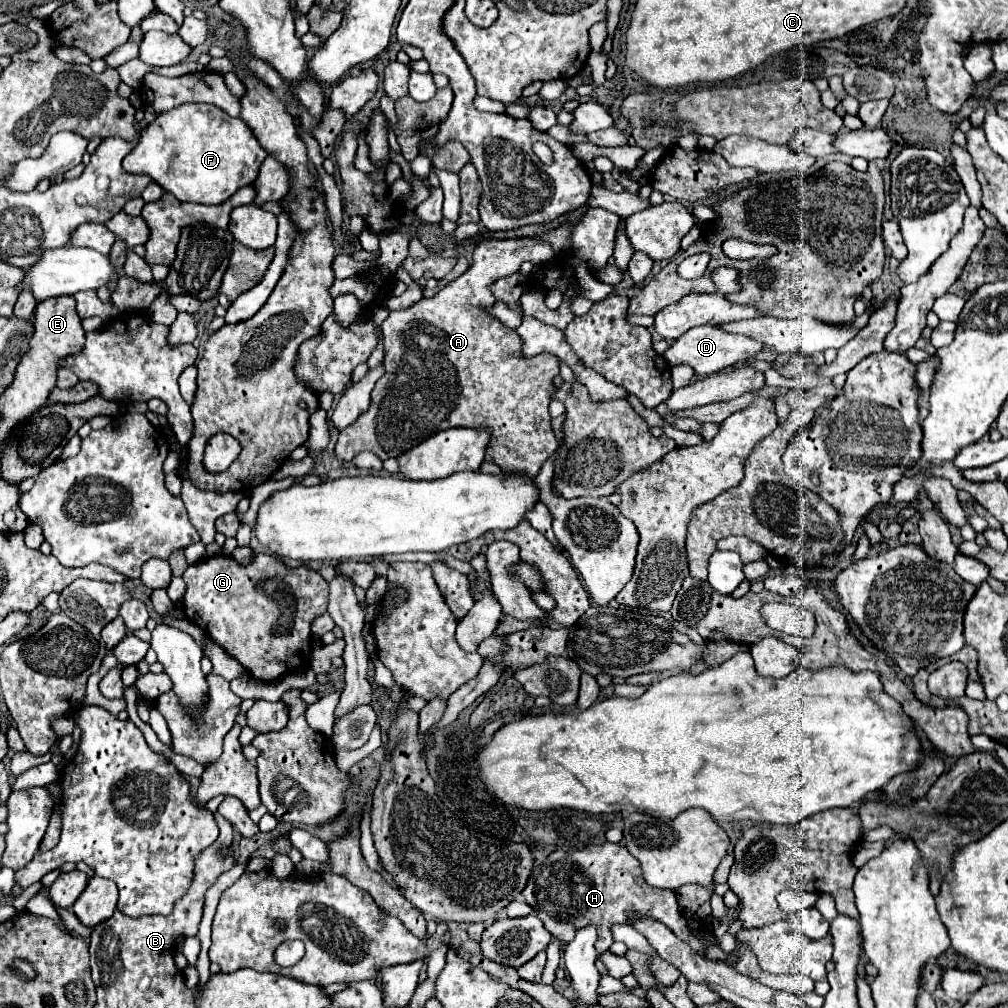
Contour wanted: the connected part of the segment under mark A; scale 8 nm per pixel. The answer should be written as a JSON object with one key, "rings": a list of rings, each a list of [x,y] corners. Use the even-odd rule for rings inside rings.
{"rings":[[[520,237],[482,241],[476,245],[470,269],[456,281],[448,283],[438,295],[430,299],[420,299],[408,309],[390,311],[390,315],[380,325],[386,349],[386,373],[382,379],[378,379],[372,391],[370,409],[362,413],[350,427],[340,431],[336,443],[336,457],[350,461],[360,451],[372,451],[384,461],[390,457],[398,457],[422,439],[446,427],[488,427],[491,439],[486,451],[486,461],[494,461],[502,471],[528,473],[530,477],[538,475],[534,473],[534,469],[540,469],[544,459],[548,459],[550,453],[558,449],[558,441],[550,427],[548,405],[552,401],[552,393],[556,391],[552,379],[558,375],[560,361],[550,353],[526,359],[526,355],[522,355],[522,339],[518,339],[518,333],[502,325],[498,319],[492,319],[482,307],[494,303],[494,297],[488,289],[490,283],[504,275],[516,273],[520,269],[520,263],[524,261],[544,263],[552,255],[554,251],[550,243],[542,239]]]}

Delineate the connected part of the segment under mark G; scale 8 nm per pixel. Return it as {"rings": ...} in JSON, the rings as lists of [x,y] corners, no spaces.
{"rings":[[[256,553],[248,565],[236,563],[232,557],[216,555],[206,557],[196,565],[190,565],[184,573],[186,595],[184,595],[184,615],[204,629],[228,655],[240,661],[254,679],[274,681],[292,667],[308,661],[312,653],[310,625],[312,621],[326,613],[328,605],[328,583],[322,575],[310,567],[286,567],[278,557]]]}

